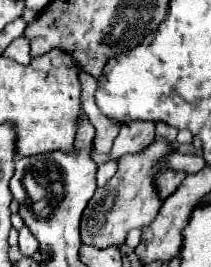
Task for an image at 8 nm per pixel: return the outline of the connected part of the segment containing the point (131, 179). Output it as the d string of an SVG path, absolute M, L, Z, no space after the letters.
M160 138L154 140L146 150L138 154L126 154L120 158L120 172L104 186L98 188L94 198L88 202L84 214L82 214L82 242L96 246L96 248L110 248L110 246L120 246L126 242L126 236L132 228L144 228L148 226L160 206L162 200L156 198L156 190L152 190L152 176L156 174L158 164L162 164L164 156L172 152L170 144Z

